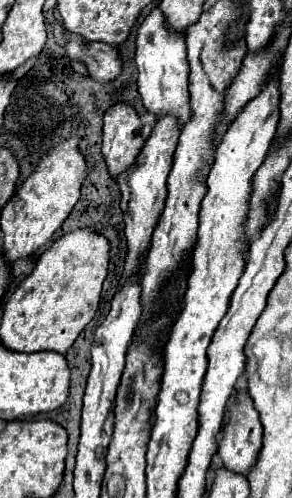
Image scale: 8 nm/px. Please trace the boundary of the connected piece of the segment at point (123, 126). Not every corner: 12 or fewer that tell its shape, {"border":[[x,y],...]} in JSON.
{"border":[[130,105],[106,111],[102,157],[112,179],[136,163],[150,127]]}

